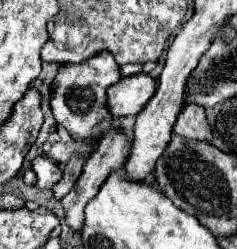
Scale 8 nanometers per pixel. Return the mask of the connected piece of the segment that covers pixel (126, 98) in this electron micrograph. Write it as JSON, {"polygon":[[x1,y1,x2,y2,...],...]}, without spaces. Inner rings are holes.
{"polygon":[[146,72,120,78,108,90,108,108,116,118,136,116,154,96,154,90,156,90,156,80]]}

